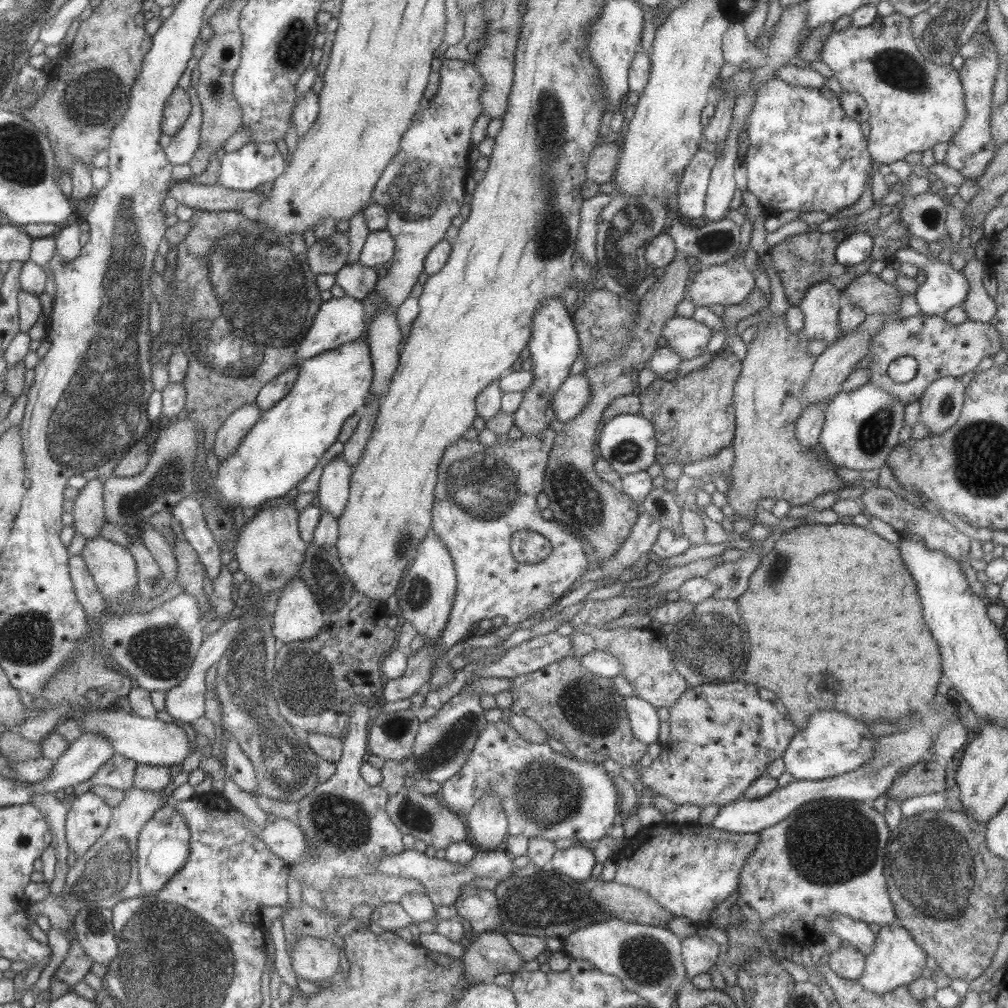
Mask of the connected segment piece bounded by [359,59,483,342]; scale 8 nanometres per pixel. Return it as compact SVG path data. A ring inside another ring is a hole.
M447 59L439 67L440 82L437 93L428 100L427 107L419 107L413 115L411 124L403 132L399 148L373 186L369 203L382 206L387 213L386 232L394 240L394 255L390 268L384 277L379 277L374 290L361 302L364 306L364 331L359 339L366 342L366 326L379 305L389 305L394 310L409 296L411 286L417 282L417 275L423 270L423 259L434 244L443 239L451 218L459 214L459 208L465 198L465 178L471 165L468 155L471 150L469 132L475 118L482 114L479 94L483 92L483 79L477 74L474 64L460 59Z

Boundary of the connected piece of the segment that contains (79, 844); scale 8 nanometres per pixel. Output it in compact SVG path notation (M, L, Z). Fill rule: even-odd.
M84 792L70 802L64 822L68 851L81 858L103 834L111 818L110 806L96 794Z

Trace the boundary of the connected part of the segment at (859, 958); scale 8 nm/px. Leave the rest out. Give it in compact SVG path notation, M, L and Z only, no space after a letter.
M850 945L839 946L838 950L826 957L829 969L845 981L857 982L863 975L864 955Z

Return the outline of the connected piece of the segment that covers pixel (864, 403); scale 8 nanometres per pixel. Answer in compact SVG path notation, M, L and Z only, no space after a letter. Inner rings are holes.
M865 383L855 390L834 394L824 413L819 443L826 458L835 467L857 471L879 470L887 456L897 446L899 430L903 427L904 404L890 392Z

